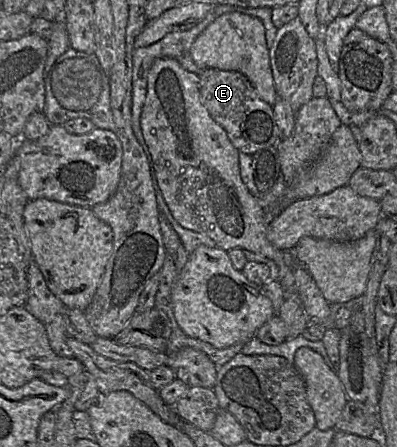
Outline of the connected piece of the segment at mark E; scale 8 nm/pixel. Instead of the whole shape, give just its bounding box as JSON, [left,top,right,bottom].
[199,68,282,153]

